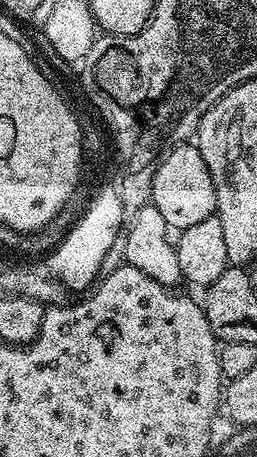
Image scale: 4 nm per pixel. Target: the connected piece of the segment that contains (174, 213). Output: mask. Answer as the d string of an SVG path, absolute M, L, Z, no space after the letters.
M194 143L176 144L160 159L153 178L151 203L157 206L157 210L161 210L167 227L172 230L194 226L216 215L217 194L213 190L213 178L209 174L209 166L205 166L205 158L201 158Z

